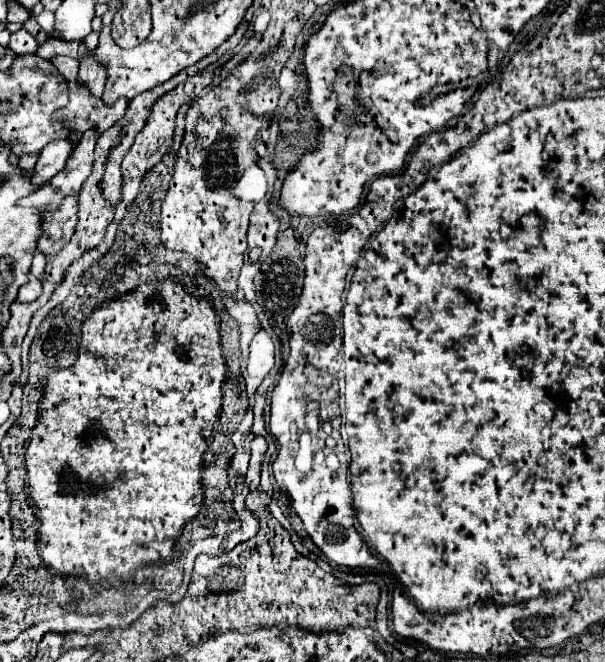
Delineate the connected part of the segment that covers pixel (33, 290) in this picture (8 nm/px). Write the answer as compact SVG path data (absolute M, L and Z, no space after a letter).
M29 274L29 282L19 288L17 300L19 300L19 302L31 302L31 300L35 300L39 294L41 294L41 282L39 282L35 276Z

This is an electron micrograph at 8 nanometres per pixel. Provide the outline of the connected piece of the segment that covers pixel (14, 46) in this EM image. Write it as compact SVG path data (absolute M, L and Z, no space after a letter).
M19 30L15 34L11 34L11 42L9 42L9 48L15 52L15 54L35 54L39 50L39 44L37 40L27 32L27 30Z

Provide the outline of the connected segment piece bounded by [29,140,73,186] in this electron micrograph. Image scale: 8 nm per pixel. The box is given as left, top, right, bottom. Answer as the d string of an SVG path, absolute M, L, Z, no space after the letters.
M57 140L51 142L49 146L45 146L45 150L41 150L37 164L33 168L33 174L29 178L31 184L45 184L53 174L57 174L57 170L61 170L61 166L65 166L69 154L71 154L73 146L69 140Z

